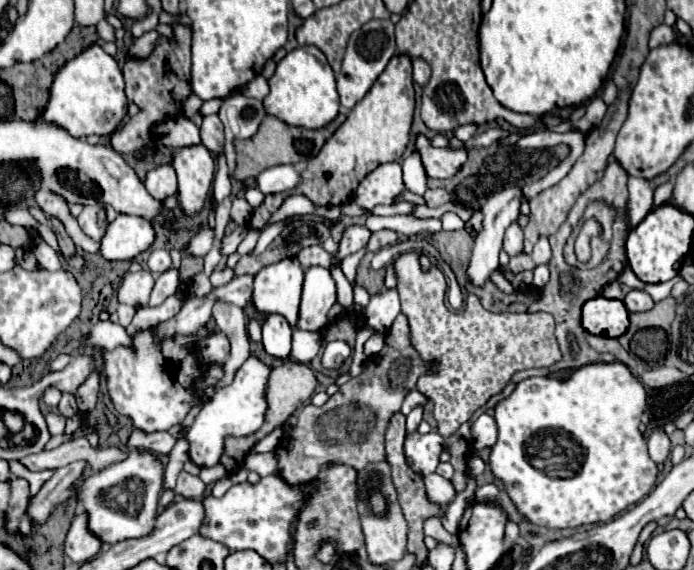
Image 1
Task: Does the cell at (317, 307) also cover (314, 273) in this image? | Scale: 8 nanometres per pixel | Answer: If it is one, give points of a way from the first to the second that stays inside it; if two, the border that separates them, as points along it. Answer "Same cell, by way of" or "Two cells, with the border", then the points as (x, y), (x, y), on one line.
Same cell, by way of (318, 290)

